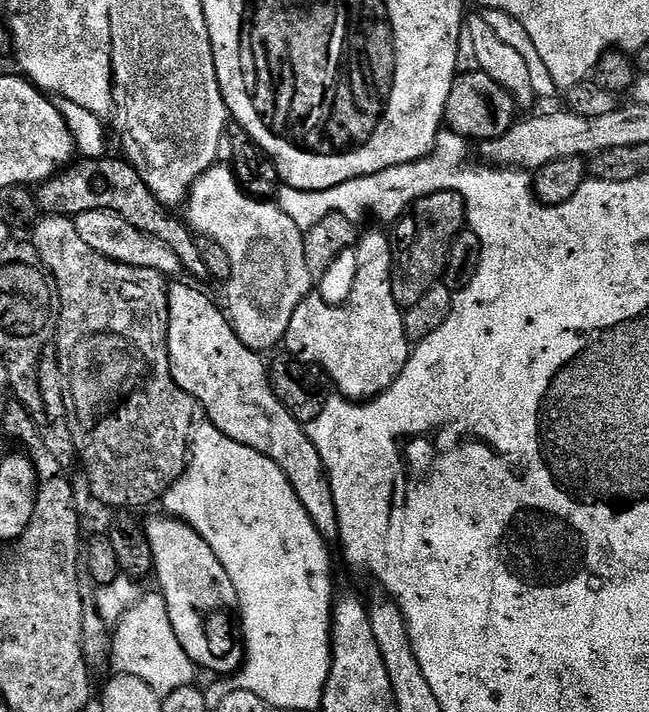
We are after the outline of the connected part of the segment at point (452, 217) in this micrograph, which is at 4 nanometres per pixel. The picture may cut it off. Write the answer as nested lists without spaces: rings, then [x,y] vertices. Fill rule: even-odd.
[[[435,192],[413,202],[412,207],[395,221],[396,240],[394,236],[394,251],[392,253],[392,293],[394,302],[405,310],[414,306],[426,290],[430,290],[444,275],[444,263],[448,257],[448,248],[454,238],[465,227],[464,199],[457,192]]]

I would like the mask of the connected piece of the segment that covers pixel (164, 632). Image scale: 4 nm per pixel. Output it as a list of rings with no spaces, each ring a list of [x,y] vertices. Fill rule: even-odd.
[[[145,593],[116,624],[112,632],[110,666],[117,675],[141,678],[161,696],[189,687],[195,681],[196,666],[174,634],[163,593]]]

